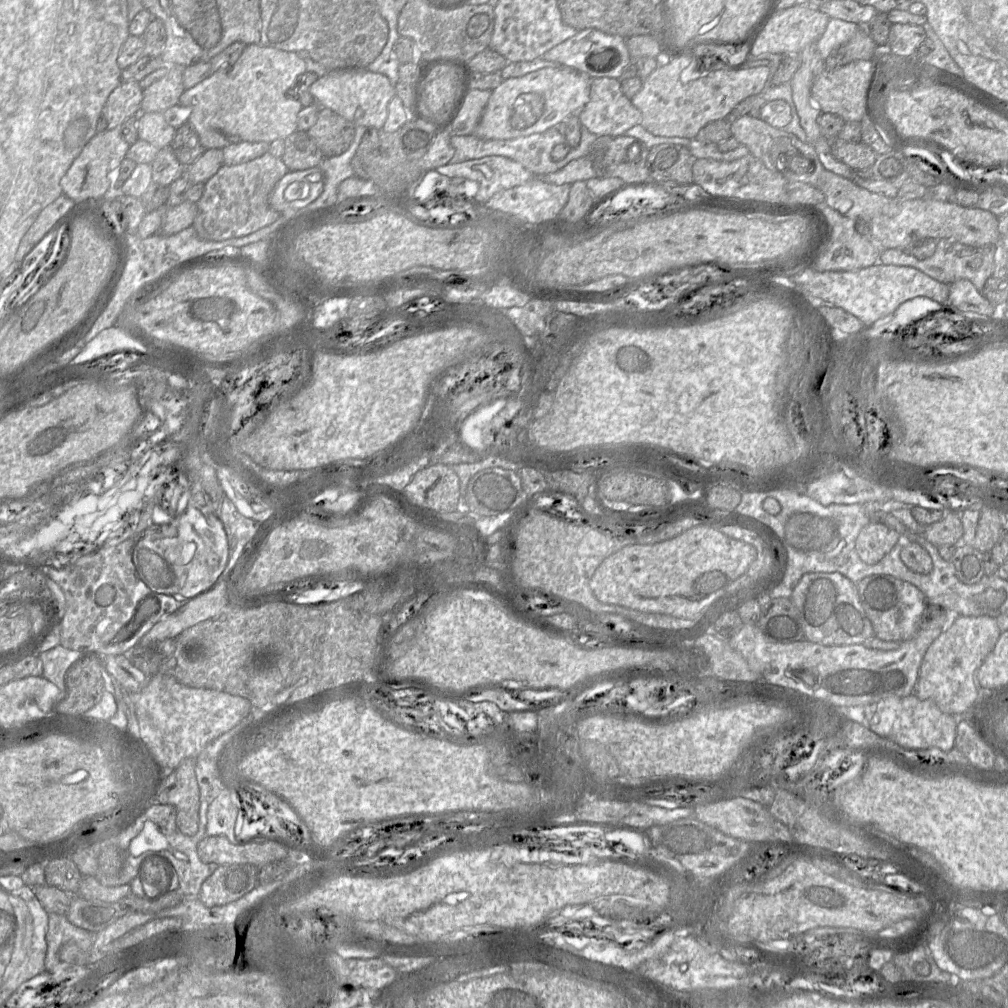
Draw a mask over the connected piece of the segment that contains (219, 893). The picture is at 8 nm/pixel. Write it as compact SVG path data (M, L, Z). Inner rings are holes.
M219 865L203 883L199 898L206 907L236 901L258 885L259 868L252 865Z

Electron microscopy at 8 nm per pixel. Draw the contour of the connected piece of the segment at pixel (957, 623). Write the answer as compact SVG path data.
M959 616L926 651L912 695L933 701L943 713L968 720L979 703L976 702L980 688L977 686L977 670L994 649L1000 634L994 617Z

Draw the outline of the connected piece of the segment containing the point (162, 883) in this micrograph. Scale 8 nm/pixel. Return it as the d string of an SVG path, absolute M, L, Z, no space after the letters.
M149 856L144 859L140 867L139 875L129 884L133 895L145 898L145 891L143 887L144 881L150 888L154 887L155 889L159 889L161 894L174 891L178 888L178 875L174 866L168 859L161 856Z

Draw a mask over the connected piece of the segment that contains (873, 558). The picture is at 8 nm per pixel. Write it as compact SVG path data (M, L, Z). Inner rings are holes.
M869 523L859 533L855 549L866 564L877 564L898 543L900 534L882 523Z

